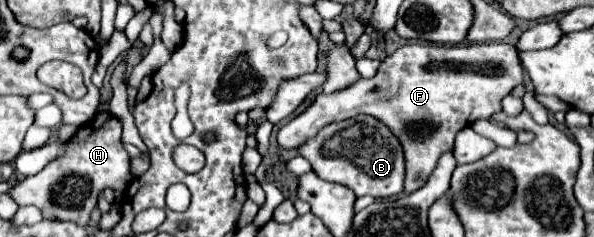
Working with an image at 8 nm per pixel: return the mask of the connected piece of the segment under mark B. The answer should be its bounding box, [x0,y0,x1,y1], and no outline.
[279,116,405,198]

